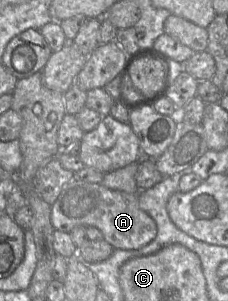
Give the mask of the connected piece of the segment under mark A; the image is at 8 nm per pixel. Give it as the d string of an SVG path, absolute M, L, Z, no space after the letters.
M73 179L51 205L51 222L56 230L70 233L77 226L98 228L114 249L140 249L157 235L155 221L138 204L138 195L111 190L102 184Z

